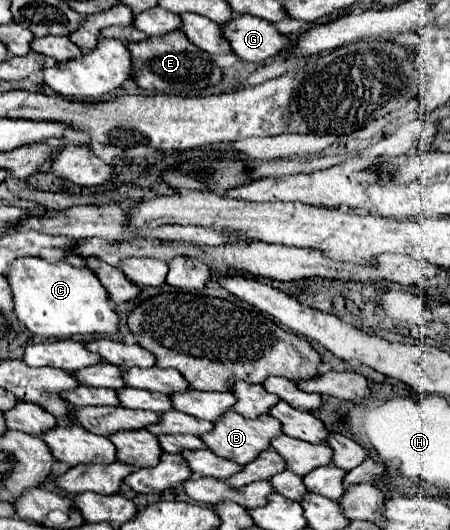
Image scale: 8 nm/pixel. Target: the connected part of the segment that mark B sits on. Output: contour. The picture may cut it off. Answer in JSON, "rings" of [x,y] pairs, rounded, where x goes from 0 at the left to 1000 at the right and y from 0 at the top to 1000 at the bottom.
{"rings":[[[504,775],[496,783],[496,791],[478,794],[473,813],[464,813],[456,821],[442,821],[442,825],[460,840],[460,847],[469,847],[473,855],[540,877],[540,874],[558,874],[558,866],[567,866],[567,858],[576,858],[576,851],[598,847],[598,832],[611,821],[624,821],[624,798],[611,787],[580,783],[571,791],[549,791],[549,787],[536,787],[522,775]]]}

